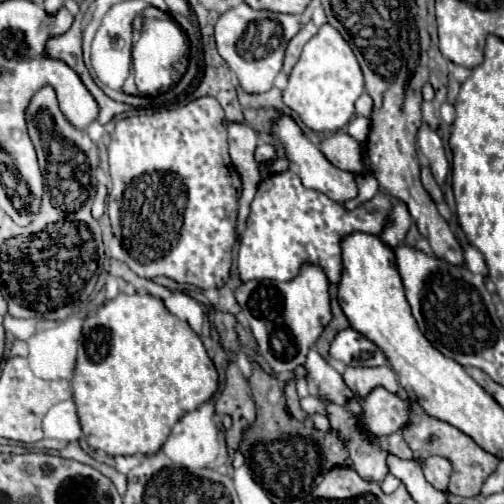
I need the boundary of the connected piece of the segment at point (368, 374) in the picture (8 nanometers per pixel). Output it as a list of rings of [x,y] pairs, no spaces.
[[[348,366],[342,374],[346,386],[358,394],[364,396],[370,392],[370,388],[382,384],[390,392],[398,392],[400,386],[394,380],[394,372],[390,366],[380,366],[380,368],[364,368],[364,366]]]

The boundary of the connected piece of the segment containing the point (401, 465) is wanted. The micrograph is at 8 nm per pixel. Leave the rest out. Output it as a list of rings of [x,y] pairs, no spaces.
[[[388,454],[388,470],[390,474],[394,474],[410,492],[410,496],[414,494],[444,494],[440,490],[436,490],[422,474],[422,464],[418,460],[402,460],[394,454]]]

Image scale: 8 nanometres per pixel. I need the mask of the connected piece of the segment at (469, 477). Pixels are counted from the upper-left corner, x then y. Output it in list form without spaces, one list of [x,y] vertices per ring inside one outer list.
[[[412,404],[412,418],[408,420],[406,428],[402,430],[402,436],[408,442],[408,446],[412,448],[414,458],[426,458],[426,456],[438,454],[438,456],[444,456],[452,462],[454,472],[452,472],[452,478],[448,484],[448,492],[454,496],[462,496],[462,498],[478,496],[484,480],[494,472],[494,468],[500,462],[496,456],[482,450],[470,436],[460,432],[452,424],[436,420],[436,418],[428,416],[426,412],[422,412],[422,408],[418,404]]]

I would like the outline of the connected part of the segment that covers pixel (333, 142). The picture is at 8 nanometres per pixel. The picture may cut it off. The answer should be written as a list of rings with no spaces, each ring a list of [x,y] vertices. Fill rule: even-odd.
[[[336,132],[320,142],[320,150],[324,156],[340,170],[352,172],[352,174],[362,174],[364,168],[364,158],[362,158],[362,144],[348,136],[346,132]]]

